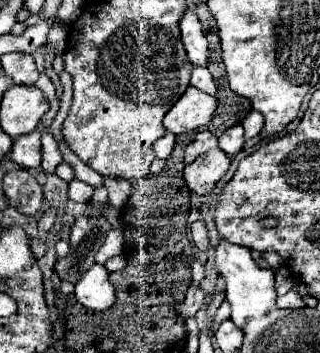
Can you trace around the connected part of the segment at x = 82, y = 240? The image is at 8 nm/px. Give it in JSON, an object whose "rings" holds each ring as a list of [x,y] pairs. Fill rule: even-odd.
{"rings":[[[79,217],[71,229],[69,255],[61,257],[53,267],[59,279],[75,285],[79,281],[79,275],[83,275],[83,271],[87,271],[87,267],[95,263],[95,253],[103,245],[109,229],[111,229],[111,223],[105,217],[95,221],[87,217]]]}

